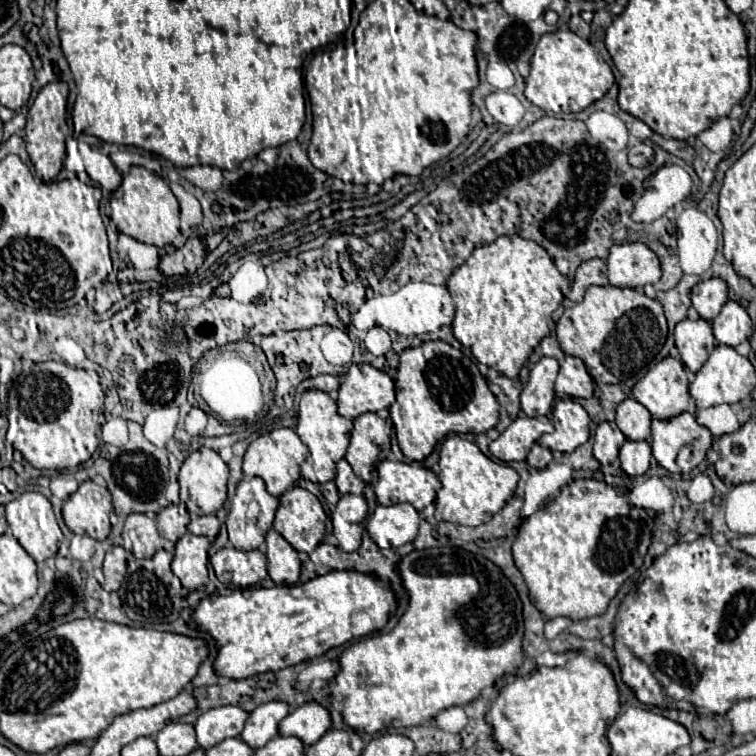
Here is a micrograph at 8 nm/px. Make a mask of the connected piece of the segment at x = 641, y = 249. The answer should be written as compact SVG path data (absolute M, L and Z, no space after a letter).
M643 242L613 244L607 258L607 278L621 288L655 284L661 278L661 262Z

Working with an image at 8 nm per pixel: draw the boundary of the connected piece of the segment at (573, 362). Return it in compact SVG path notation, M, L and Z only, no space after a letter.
M565 356L555 380L555 392L563 392L571 398L589 398L593 394L593 378L581 358Z

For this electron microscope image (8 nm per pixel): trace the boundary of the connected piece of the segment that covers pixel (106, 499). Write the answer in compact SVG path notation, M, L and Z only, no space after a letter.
M85 480L79 490L63 502L63 520L73 534L89 534L95 540L109 536L111 524L111 494L105 486Z

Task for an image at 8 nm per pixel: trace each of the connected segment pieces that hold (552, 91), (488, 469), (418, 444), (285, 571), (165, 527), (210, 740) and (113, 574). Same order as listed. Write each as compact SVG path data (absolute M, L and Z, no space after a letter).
M555 30L543 34L531 58L531 74L525 78L525 96L547 112L581 112L595 100L603 98L615 78L609 64L595 48L571 30Z
M459 436L445 438L439 452L439 466L441 490L435 498L435 518L461 526L479 526L489 522L505 506L507 498L513 496L519 482L519 474L511 466L493 462L473 442Z
M429 340L417 348L407 348L399 354L395 392L397 400L395 404L389 406L389 416L393 420L401 452L405 454L405 458L415 462L425 460L433 452L435 444L447 434L467 434L467 432L481 434L487 432L489 428L495 428L495 424L499 422L499 404L493 392L489 390L487 380L479 372L477 360L467 358L461 350L449 346L443 340Z
M269 530L265 543L267 570L271 580L275 584L295 584L301 568L297 550L277 530Z
M169 504L165 510L161 510L155 518L157 530L163 538L177 542L185 532L189 524L189 512L185 504Z
M221 706L201 714L195 722L199 746L213 748L225 738L239 736L247 718L249 712L241 710L241 706Z
M113 546L107 556L105 556L105 562L103 562L103 574L105 574L105 582L103 582L103 588L107 592L111 590L119 590L121 586L121 580L125 576L125 570L127 570L127 552L121 548L121 546Z

